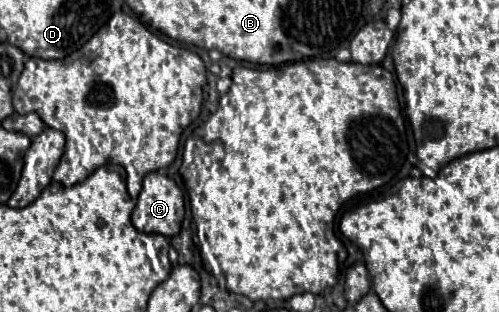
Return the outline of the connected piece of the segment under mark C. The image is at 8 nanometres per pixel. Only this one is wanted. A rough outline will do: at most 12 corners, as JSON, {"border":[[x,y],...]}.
{"border":[[160,172],[144,178],[132,212],[136,230],[180,232],[183,190]]}

